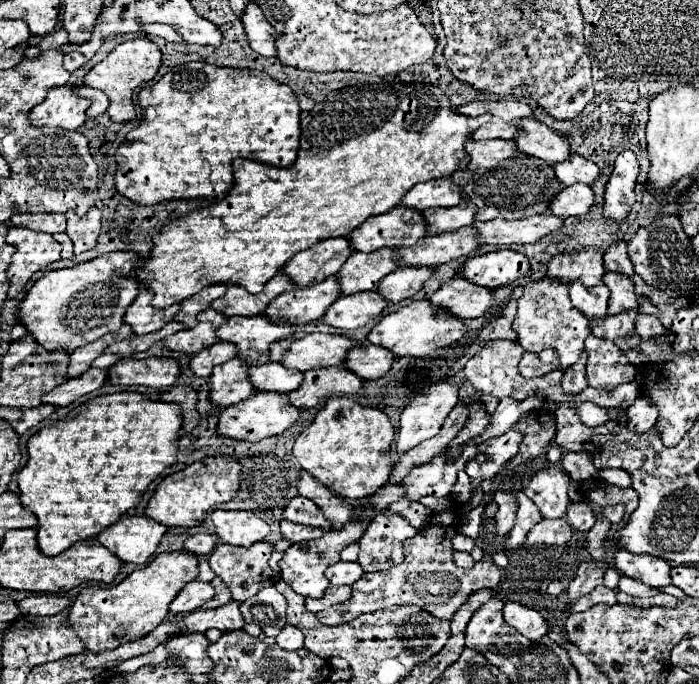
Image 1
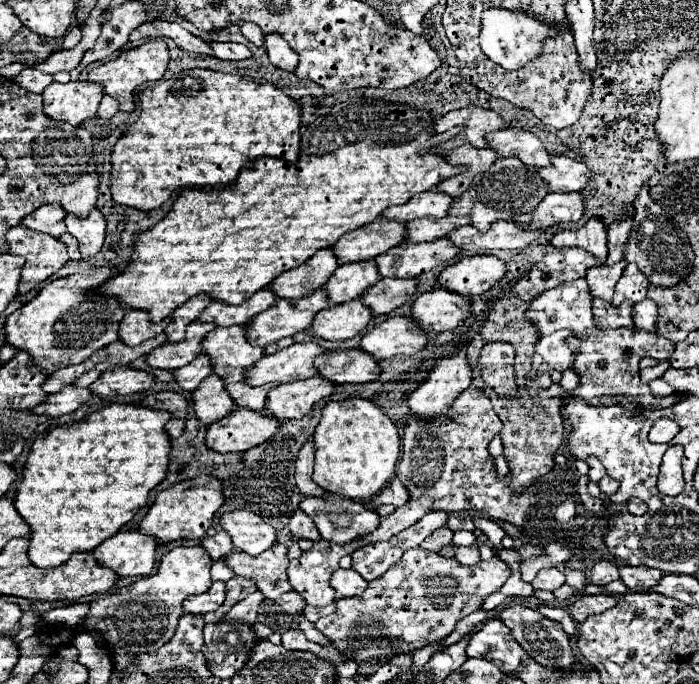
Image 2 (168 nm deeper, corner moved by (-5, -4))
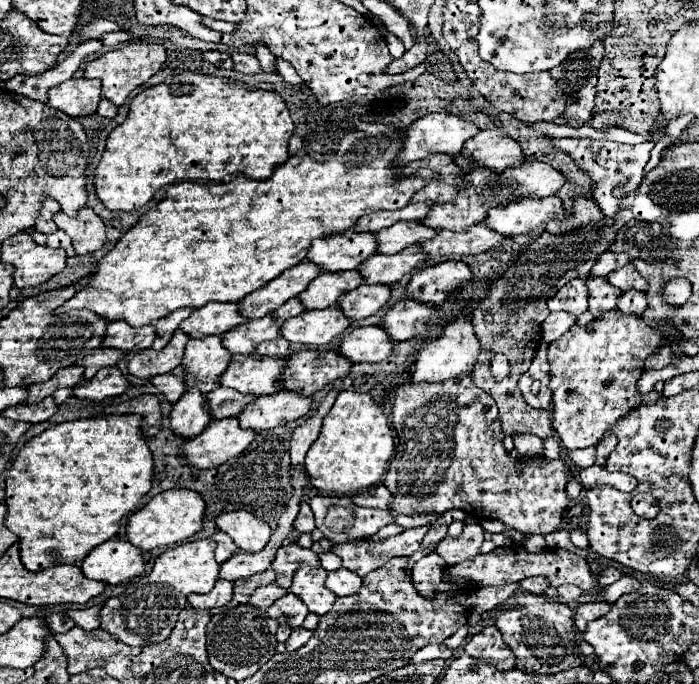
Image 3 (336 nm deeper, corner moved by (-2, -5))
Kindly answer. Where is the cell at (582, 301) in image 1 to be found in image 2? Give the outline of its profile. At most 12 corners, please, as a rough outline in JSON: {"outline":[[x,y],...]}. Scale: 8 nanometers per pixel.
{"outline":[[628,263],[590,267],[592,297],[612,301],[614,285]]}

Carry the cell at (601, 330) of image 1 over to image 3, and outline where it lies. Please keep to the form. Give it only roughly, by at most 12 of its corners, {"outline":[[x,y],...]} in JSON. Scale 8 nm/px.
{"outline":[[587,278],[593,318],[617,310],[623,294],[605,278]]}

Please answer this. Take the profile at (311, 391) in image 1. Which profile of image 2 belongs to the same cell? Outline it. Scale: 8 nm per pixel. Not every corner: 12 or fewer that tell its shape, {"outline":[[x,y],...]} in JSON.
{"outline":[[320,375],[270,389],[264,413],[302,419],[334,385]]}

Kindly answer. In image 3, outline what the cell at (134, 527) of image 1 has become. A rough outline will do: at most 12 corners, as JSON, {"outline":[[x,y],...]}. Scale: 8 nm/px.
{"outline":[[107,540],[81,562],[87,578],[131,582],[143,552],[127,540]]}

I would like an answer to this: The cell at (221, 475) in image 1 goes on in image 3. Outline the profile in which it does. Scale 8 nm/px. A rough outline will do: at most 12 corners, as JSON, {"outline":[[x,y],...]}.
{"outline":[[165,490],[127,522],[141,550],[169,548],[203,528],[195,490]]}

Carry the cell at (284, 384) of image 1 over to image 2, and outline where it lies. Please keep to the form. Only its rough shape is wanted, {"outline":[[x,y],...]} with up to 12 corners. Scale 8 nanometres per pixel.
{"outline":[[228,383],[226,391],[238,407],[262,411],[274,385],[250,387]]}

